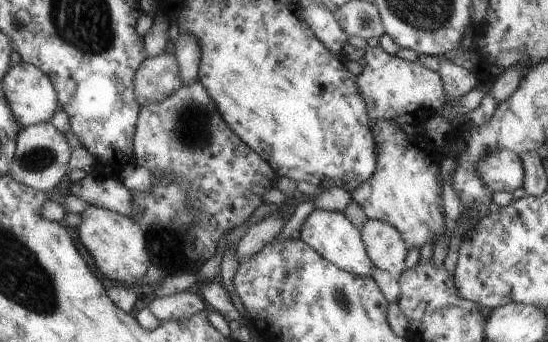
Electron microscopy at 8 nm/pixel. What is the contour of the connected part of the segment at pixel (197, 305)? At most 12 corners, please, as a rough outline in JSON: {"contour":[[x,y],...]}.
{"contour":[[187,289],[152,300],[148,309],[160,322],[191,316],[207,304]]}

